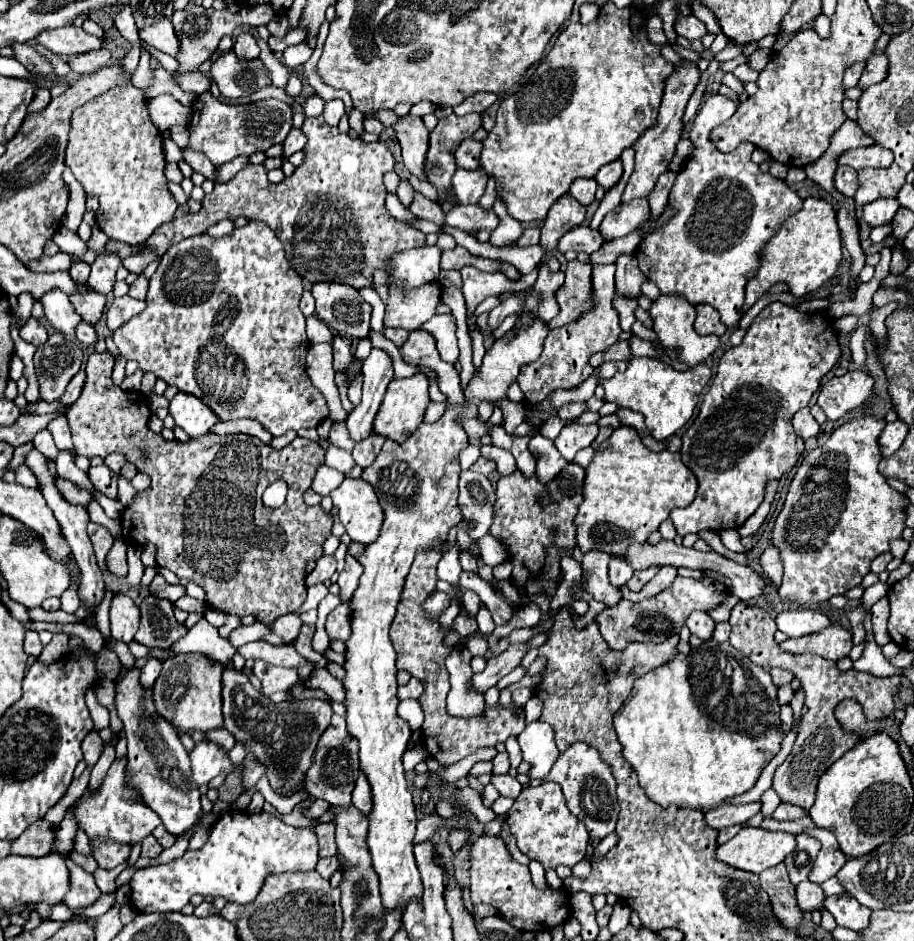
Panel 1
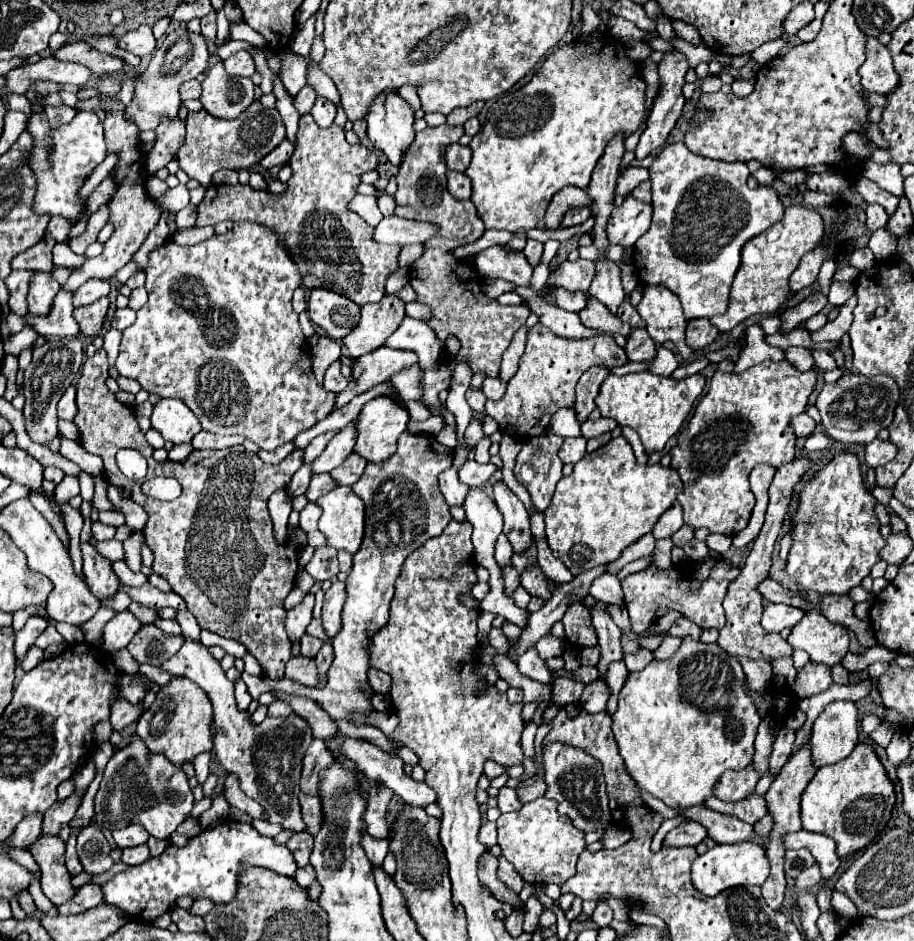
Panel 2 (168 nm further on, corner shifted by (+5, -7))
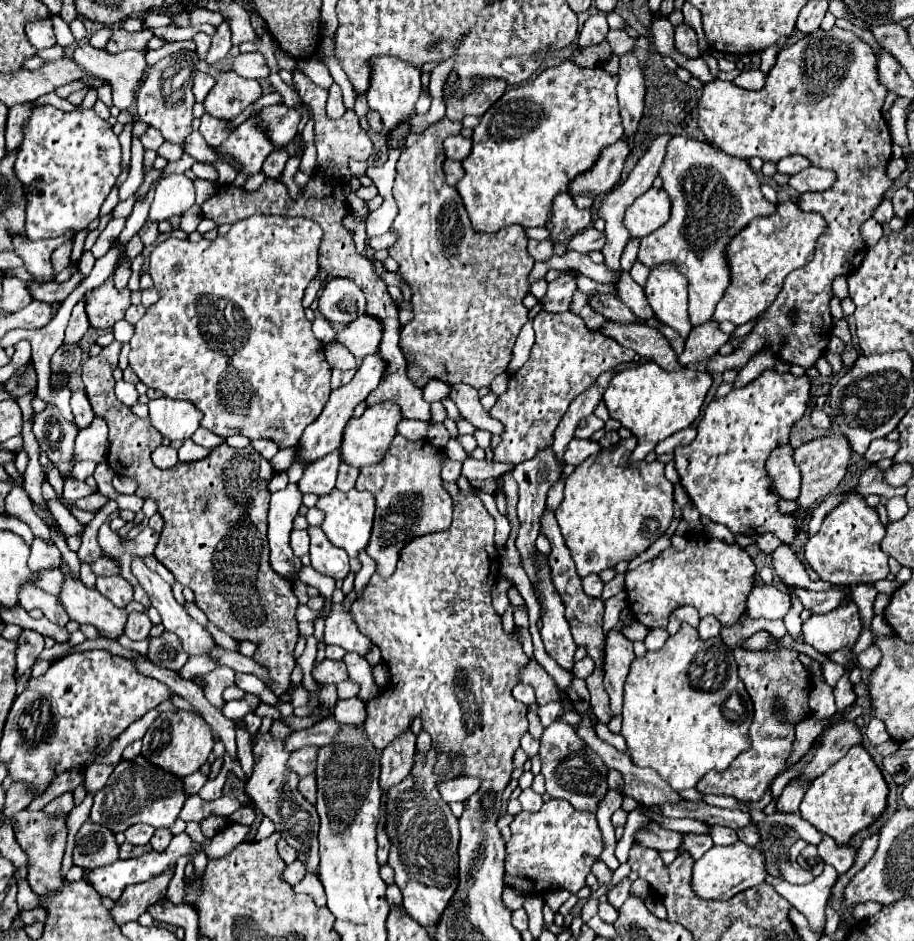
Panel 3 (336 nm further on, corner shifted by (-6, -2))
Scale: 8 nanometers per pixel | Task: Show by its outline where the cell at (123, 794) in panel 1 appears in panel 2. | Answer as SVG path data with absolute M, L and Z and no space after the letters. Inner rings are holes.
M129 825L129 827L113 831L113 841L119 849L143 845L143 843L147 843L147 839L149 839L149 833L141 825Z

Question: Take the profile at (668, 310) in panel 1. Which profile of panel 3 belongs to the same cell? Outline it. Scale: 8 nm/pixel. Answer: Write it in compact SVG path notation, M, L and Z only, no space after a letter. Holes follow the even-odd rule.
M658 266L650 272L644 288L646 298L654 310L654 316L674 328L684 340L688 338L692 324L688 318L688 282L674 266Z

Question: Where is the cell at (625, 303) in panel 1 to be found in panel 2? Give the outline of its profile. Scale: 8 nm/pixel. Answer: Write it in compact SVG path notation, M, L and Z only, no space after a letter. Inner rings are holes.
M595 261L595 279L591 281L591 287L587 291L591 297L601 301L611 313L617 313L619 303L625 299L621 277L619 277L619 265L613 261Z

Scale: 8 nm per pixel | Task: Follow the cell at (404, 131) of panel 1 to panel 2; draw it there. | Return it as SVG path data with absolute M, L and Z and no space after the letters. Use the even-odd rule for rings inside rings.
M397 93L379 95L375 103L371 103L371 111L367 111L367 137L373 147L381 149L387 159L399 167L403 159L403 151L415 139L413 131L413 109L409 103Z

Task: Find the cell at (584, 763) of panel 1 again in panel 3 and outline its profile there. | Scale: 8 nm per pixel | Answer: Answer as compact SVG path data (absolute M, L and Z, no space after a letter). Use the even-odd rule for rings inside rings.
M562 720L552 722L542 734L538 756L542 762L542 774L546 778L546 792L550 794L550 798L562 798L576 810L588 810L592 814L598 810L600 800L608 792L608 766L576 736L576 730L572 726L564 724Z

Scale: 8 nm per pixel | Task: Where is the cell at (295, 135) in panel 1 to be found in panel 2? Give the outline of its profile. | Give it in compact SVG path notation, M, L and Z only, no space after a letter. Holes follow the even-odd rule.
M285 139L285 141L283 141L281 145L277 145L269 155L265 155L265 157L259 161L259 165L265 167L265 169L271 169L271 167L275 167L275 165L281 165L281 163L285 163L285 161L293 155L293 149L295 149L295 145Z

